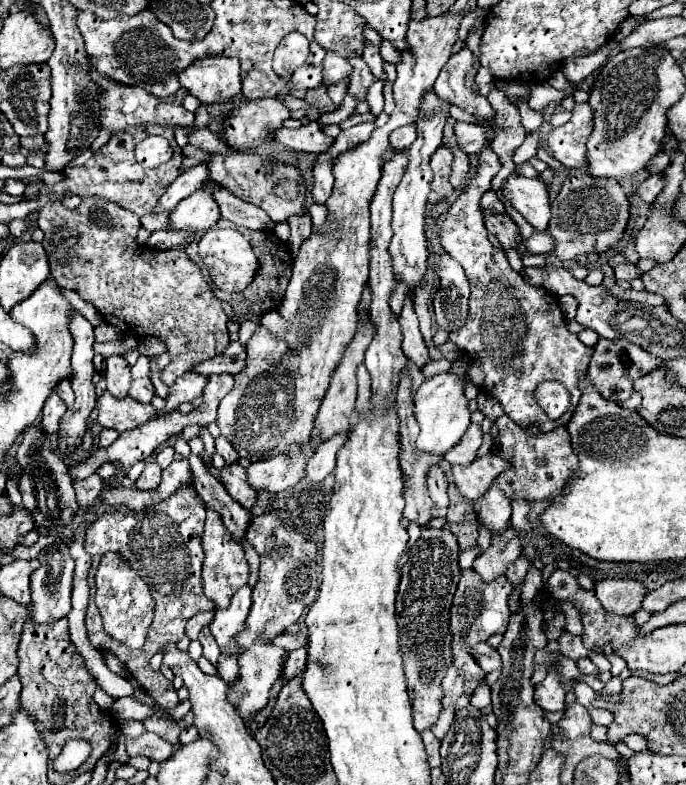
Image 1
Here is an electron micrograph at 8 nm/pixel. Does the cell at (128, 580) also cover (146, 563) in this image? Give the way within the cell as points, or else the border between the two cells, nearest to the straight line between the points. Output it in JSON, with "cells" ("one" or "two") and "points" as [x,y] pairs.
{"cells":"two","points":[[96,571],[105,554],[109,552],[120,554],[121,558],[128,561],[133,570],[136,570],[148,584],[152,597],[156,602],[155,610]]}

